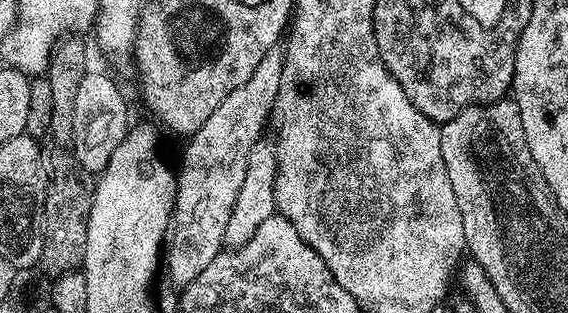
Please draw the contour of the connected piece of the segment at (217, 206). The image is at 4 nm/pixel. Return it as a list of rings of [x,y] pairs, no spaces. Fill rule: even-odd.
[[[277,45],[269,50],[257,64],[256,69],[253,69],[253,74],[248,81],[233,89],[224,101],[213,109],[205,124],[186,140],[187,145],[181,159],[182,167],[178,168],[176,176],[172,231],[165,251],[165,273],[167,271],[170,281],[177,289],[187,287],[188,283],[193,281],[224,248],[226,223],[229,222],[233,206],[236,205],[238,190],[245,181],[249,153],[257,140],[262,138],[263,127],[266,121],[268,124],[271,112],[274,110],[277,90],[281,83],[281,69],[284,68],[283,52],[284,50]]]

